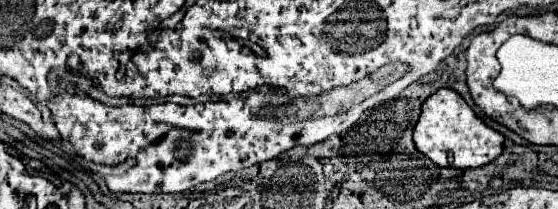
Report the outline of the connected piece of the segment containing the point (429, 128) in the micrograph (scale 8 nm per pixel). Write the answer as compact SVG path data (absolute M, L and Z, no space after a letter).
M440 88L422 104L422 112L414 128L414 144L434 164L466 170L480 168L496 160L502 154L504 136L488 128L458 92L450 88Z

